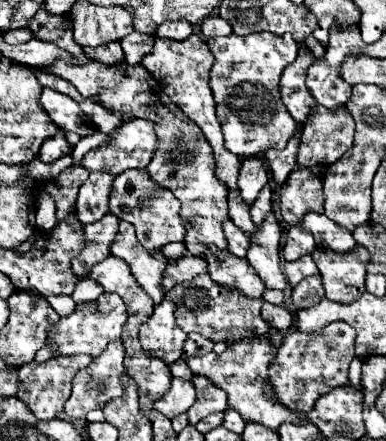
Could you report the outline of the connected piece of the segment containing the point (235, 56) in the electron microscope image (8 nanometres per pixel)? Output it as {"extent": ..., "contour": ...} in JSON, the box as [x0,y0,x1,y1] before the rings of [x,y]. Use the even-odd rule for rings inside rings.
{"extent":[207,31,299,159],"contour":[[[267,31],[247,37],[213,37],[207,45],[215,55],[209,85],[217,105],[217,119],[223,127],[225,147],[245,159],[263,155],[269,149],[283,149],[287,141],[297,135],[299,127],[281,101],[279,77],[283,69],[295,61],[299,45],[287,33],[273,35]]]}

